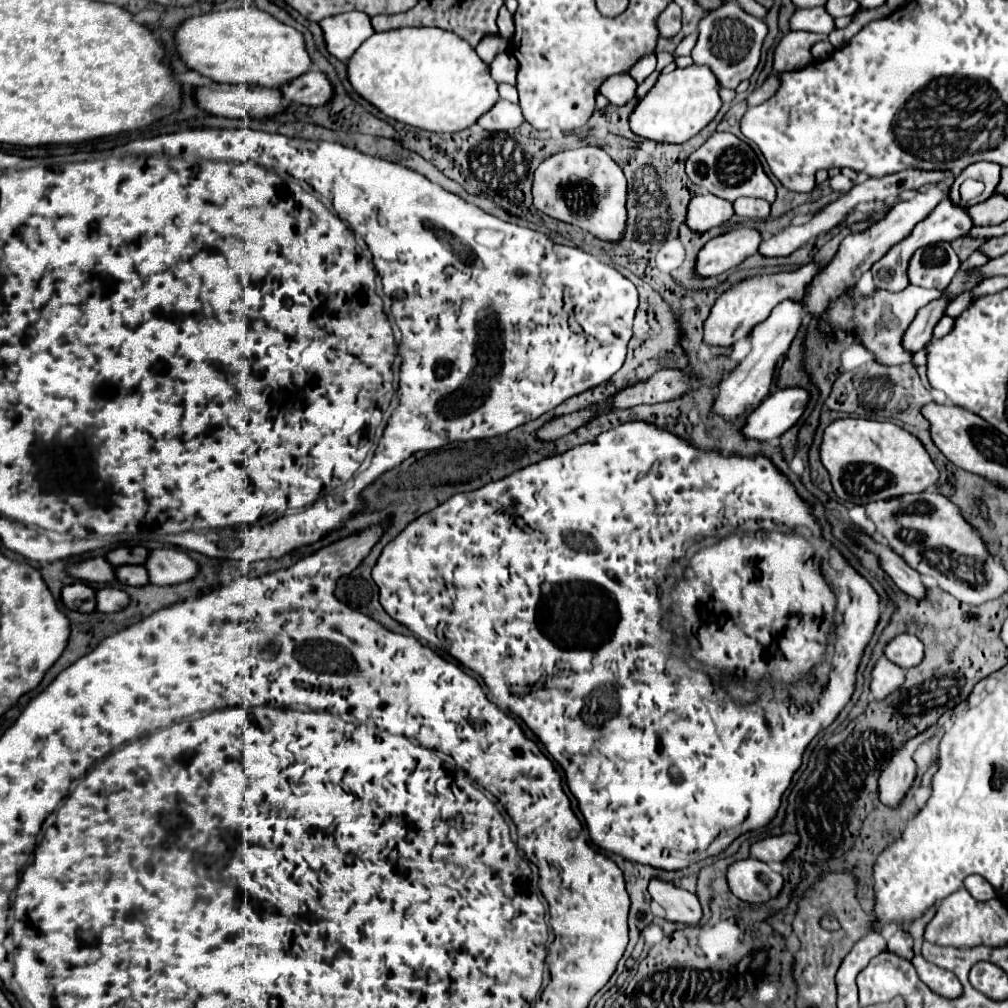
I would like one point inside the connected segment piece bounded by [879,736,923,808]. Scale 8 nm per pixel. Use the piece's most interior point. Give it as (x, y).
(896, 779)

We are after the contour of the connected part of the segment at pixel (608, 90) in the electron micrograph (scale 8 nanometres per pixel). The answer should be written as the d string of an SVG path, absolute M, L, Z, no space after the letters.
M609 76L599 90L611 104L625 106L631 98L635 98L637 82L631 76Z

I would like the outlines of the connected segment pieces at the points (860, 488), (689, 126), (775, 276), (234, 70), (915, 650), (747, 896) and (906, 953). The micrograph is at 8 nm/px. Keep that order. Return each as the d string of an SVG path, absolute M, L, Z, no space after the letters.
M841 418L831 422L823 434L821 462L831 476L837 496L861 506L903 494L919 494L939 482L939 470L921 440L891 422L865 418Z
M693 64L689 68L675 68L669 74L661 74L655 86L639 100L637 108L629 116L631 130L643 138L655 142L681 144L699 134L721 110L723 100L719 96L719 82L707 66Z
M805 264L795 270L757 274L757 276L749 276L749 278L743 278L743 280L731 284L731 288L725 290L715 300L711 314L703 324L703 330L705 330L703 342L705 344L719 344L719 346L735 344L739 338L749 334L755 324L765 320L779 302L783 302L787 298L793 298L793 300L801 298L803 288L811 282L811 276L815 276L815 272L817 272L815 264Z
M255 6L211 12L185 20L177 30L177 50L191 70L221 84L283 88L309 72L313 64L305 50L303 34Z
M901 634L897 636L895 640L891 640L885 648L885 656L901 666L901 668L913 668L913 666L919 666L921 660L923 660L923 644L917 636L911 636L911 634Z
M747 858L729 866L727 882L737 898L751 904L769 902L771 898L777 898L783 888L781 874L755 858Z
M897 930L889 940L887 940L887 950L903 956L905 960L911 960L914 957L913 938L905 930Z

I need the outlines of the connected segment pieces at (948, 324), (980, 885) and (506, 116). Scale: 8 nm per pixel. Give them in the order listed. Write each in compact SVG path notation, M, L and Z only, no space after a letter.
M947 316L942 317L933 330L933 337L935 338L944 337L952 330L954 323L955 323L954 318Z
M977 874L967 876L967 878L965 878L965 886L969 888L971 896L977 898L977 900L981 900L981 902L991 900L991 898L999 898L999 894L995 892L995 888L993 888L983 876L977 876Z
M499 100L495 108L491 108L491 112L487 112L487 116L483 116L483 120L479 120L477 124L489 132L505 132L519 128L521 122L523 122L523 114L519 104L513 104L509 100Z

